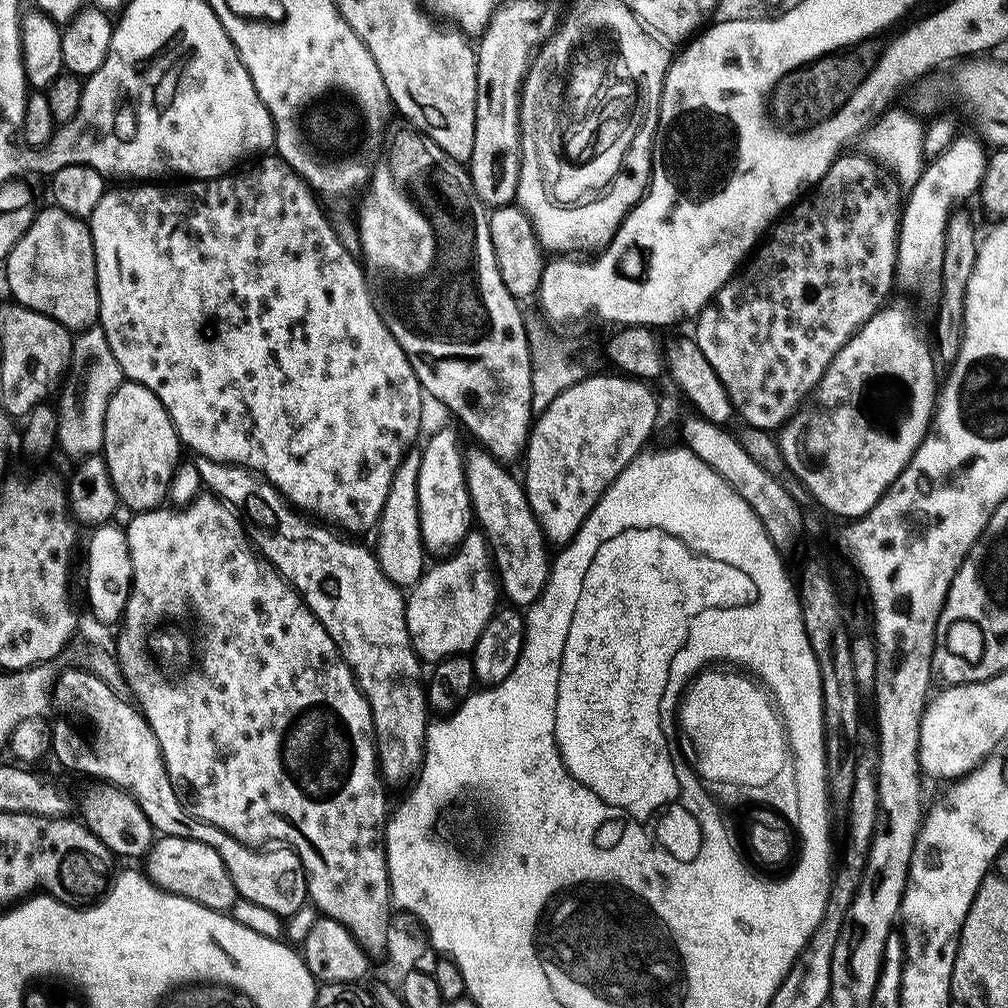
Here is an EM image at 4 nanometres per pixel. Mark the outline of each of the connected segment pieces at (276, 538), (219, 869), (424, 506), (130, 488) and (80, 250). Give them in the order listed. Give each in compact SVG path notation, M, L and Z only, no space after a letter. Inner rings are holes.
M197 455L194 463L197 468L197 472L200 475L201 485L211 495L220 497L221 500L227 502L229 505L239 506L244 510L243 515L249 516L252 523L257 524L262 531L268 536L255 537L254 544L258 549L259 555L263 557L267 563L271 564L304 600L304 604L311 610L322 627L328 631L330 638L338 646L341 658L347 662L349 668L352 669L353 676L356 677L356 682L360 686L360 691L363 692L364 697L368 699L368 705L372 711L372 730L374 733L374 739L376 742L376 755L378 757L378 767L382 773L383 779L388 780L402 780L406 776L409 778L415 777L419 773L420 766L424 762L424 738L426 735L426 725L429 723L430 705L426 699L426 684L422 679L420 680L420 667L422 667L422 661L416 652L412 648L412 639L408 633L408 623L406 622L406 596L401 589L390 582L390 578L386 578L386 574L382 574L380 564L376 561L375 555L371 551L368 552L360 544L355 544L352 540L343 540L340 536L335 536L332 532L327 532L324 528L316 528L316 524L312 520L307 520L303 511L297 510L281 492L271 484L269 480L265 480L263 476L255 473L250 468L244 467L242 464L225 463L223 460L211 460L208 456Z
M160 836L146 857L146 872L155 883L167 888L175 896L198 902L215 912L227 913L236 903L236 887L222 862L222 858L210 846L190 838Z
M446 426L434 433L421 449L422 464L418 474L419 522L425 549L455 549L471 529L471 500L464 480L462 450L458 448L458 436ZM469 520L469 522L468 522Z
M129 380L121 383L107 403L103 440L102 455L121 505L133 513L159 507L167 497L170 481L179 465L182 442L157 395L140 383Z
M55 206L37 211L32 225L10 250L8 288L15 303L54 318L64 328L91 328L100 318L96 255L89 225Z

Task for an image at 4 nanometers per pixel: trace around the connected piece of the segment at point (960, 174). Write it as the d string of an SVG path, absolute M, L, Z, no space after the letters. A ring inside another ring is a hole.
M957 135L949 147L924 168L920 180L907 193L898 229L898 244L905 257L925 258L929 249L940 248L948 218L957 207L956 200L964 200L979 189L989 153L984 152L985 145L977 140L972 136ZM964 164L968 165L964 168Z

